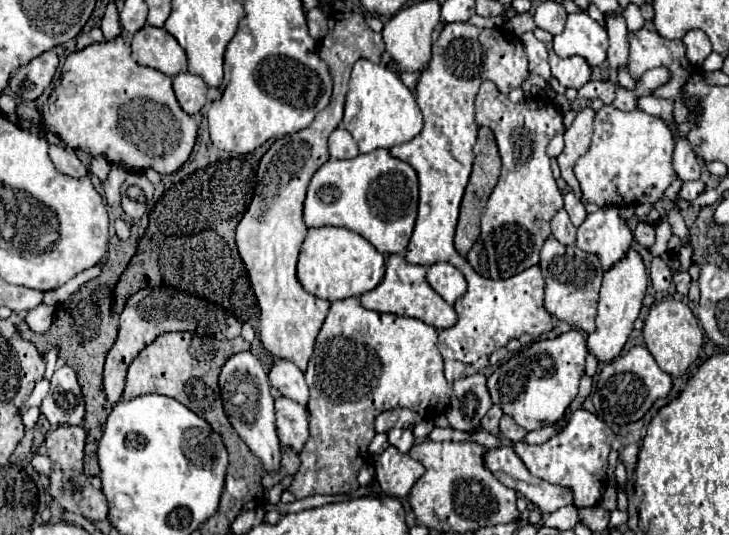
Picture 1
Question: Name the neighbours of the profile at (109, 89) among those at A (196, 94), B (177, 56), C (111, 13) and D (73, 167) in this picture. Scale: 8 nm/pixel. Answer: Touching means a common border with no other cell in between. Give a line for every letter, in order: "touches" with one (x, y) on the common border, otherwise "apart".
A: touches (178, 101)
B: touches (146, 65)
C: touches (112, 38)
D: touches (67, 146)

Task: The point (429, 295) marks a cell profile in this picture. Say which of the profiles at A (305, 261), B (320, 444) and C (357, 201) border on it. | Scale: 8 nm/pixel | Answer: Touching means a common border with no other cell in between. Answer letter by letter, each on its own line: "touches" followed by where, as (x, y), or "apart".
A: touches (380, 280)
B: touches (397, 314)
C: touches (393, 253)

